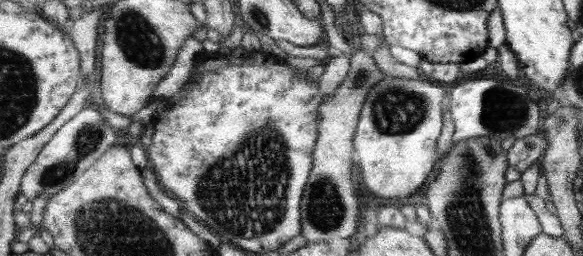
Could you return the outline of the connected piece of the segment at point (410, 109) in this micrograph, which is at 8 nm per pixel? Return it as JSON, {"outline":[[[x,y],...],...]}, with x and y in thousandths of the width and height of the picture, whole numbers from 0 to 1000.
{"outline":[[[659,293],[624,395],[605,539],[609,613],[621,668],[628,727],[659,773],[690,773],[710,758],[731,723],[734,680],[744,668],[744,637],[756,617],[748,559],[758,516],[758,410],[768,371],[763,332],[727,305],[683,305]]]}

